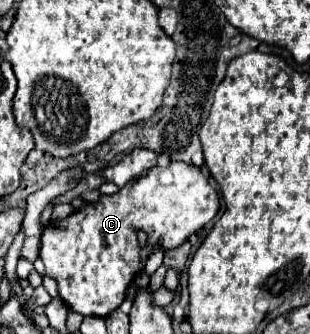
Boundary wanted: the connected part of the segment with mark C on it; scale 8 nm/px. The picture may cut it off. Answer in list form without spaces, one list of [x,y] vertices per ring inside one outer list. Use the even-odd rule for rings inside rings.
[[[171,161],[167,167],[149,169],[145,175],[127,183],[115,195],[101,195],[97,203],[87,203],[87,207],[83,207],[81,211],[75,211],[65,219],[49,221],[41,235],[39,257],[45,263],[45,275],[57,281],[61,299],[73,311],[81,315],[107,317],[123,303],[129,283],[143,267],[147,253],[153,245],[159,245],[163,249],[179,247],[183,241],[189,239],[191,233],[197,233],[203,225],[207,225],[217,215],[217,211],[219,211],[219,193],[211,183],[211,177],[203,175],[203,171],[191,163]],[[137,229],[149,235],[149,243],[145,249],[139,249],[135,235]]]

